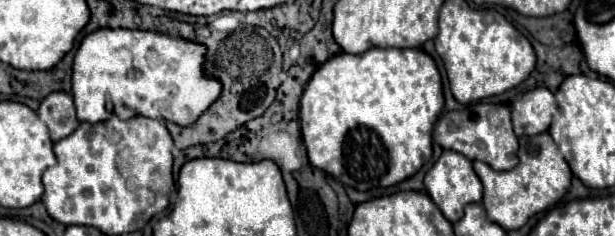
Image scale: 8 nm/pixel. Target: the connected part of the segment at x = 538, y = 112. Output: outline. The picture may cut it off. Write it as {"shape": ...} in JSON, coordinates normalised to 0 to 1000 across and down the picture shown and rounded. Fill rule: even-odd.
{"shape":[[[867,373],[844,407],[831,449],[841,576],[870,576],[889,559],[902,475],[902,407],[893,373]]]}

